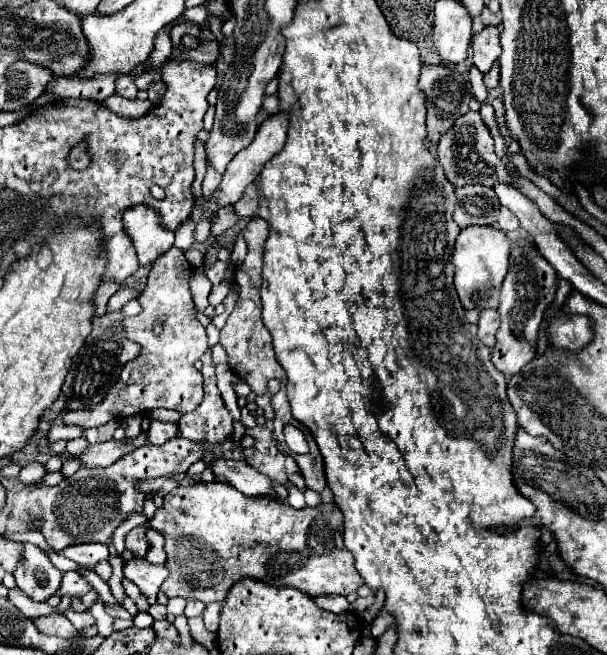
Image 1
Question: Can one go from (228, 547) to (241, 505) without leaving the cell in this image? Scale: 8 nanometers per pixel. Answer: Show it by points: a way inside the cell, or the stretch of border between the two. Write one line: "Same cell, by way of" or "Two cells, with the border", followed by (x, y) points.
Same cell, by way of (227, 526)

